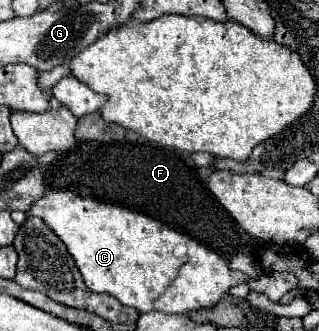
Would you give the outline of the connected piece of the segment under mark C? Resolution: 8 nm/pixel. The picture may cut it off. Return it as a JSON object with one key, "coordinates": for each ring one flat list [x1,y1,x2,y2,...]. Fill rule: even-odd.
{"coordinates":[[50,190,30,206,26,216,44,220,44,224,62,240,92,292,108,292,124,306,130,306,138,312,158,310,166,314,186,314,190,310,210,308,218,304,230,286,248,280,246,274,230,270,228,260,208,250,204,244,192,240,190,236,172,230,164,222,122,206,78,196,72,190]]}

